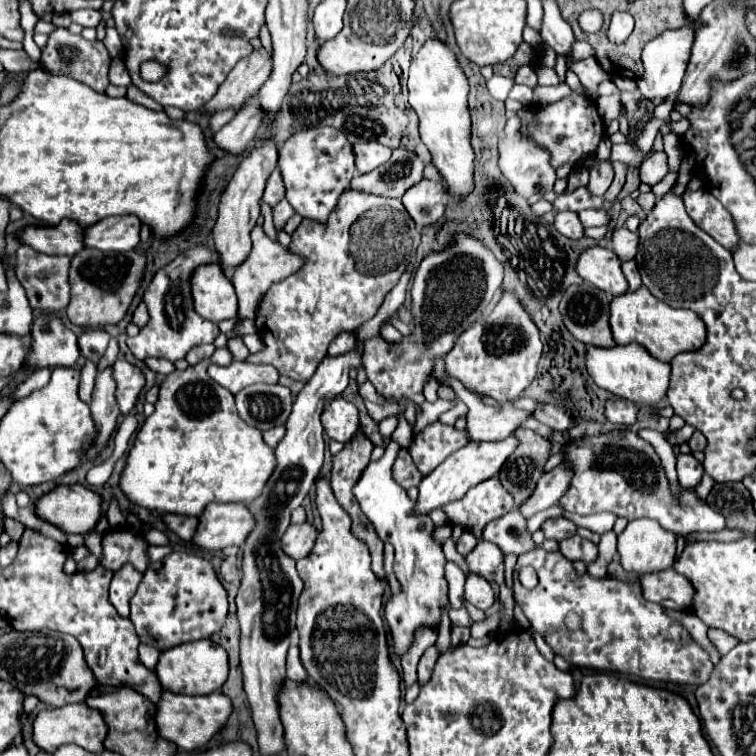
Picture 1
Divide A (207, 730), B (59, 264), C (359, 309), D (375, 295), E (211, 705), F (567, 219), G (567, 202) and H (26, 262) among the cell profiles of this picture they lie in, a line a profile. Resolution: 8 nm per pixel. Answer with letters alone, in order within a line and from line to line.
A E
B H
C D
F
G

